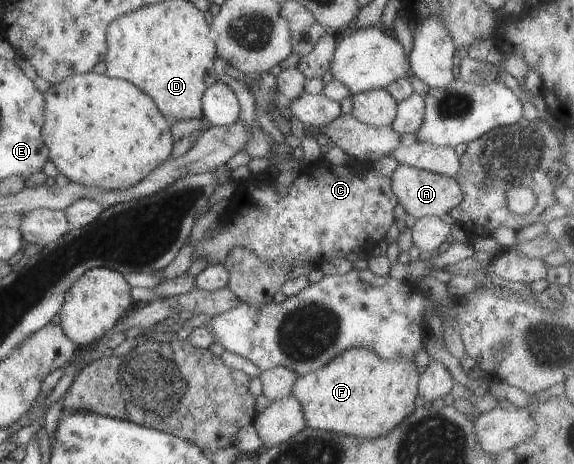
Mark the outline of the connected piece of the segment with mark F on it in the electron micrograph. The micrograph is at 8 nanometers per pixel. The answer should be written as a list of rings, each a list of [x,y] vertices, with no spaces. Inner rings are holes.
[[[350,347],[323,367],[297,376],[291,394],[300,401],[306,427],[373,439],[388,434],[415,409],[418,380],[414,362],[382,360],[368,349]]]

